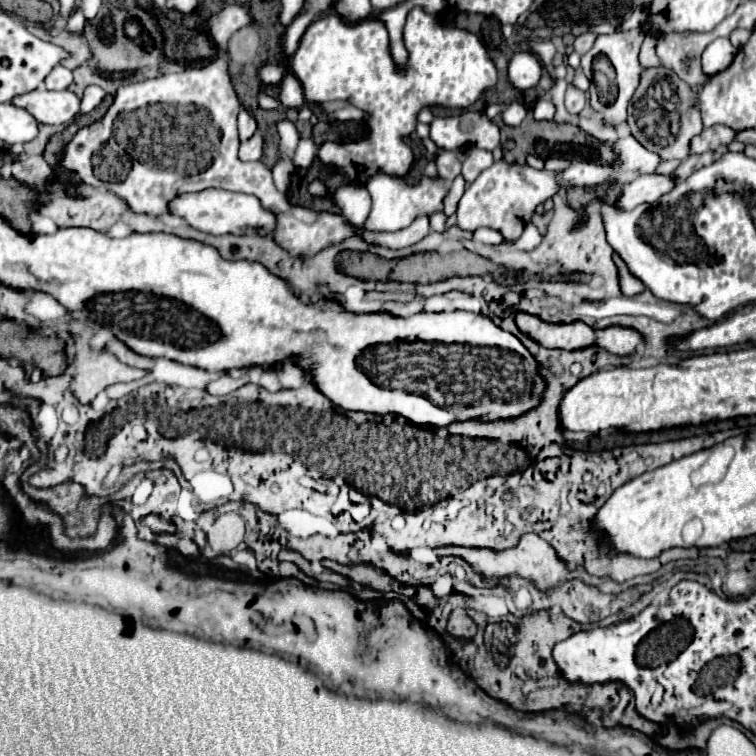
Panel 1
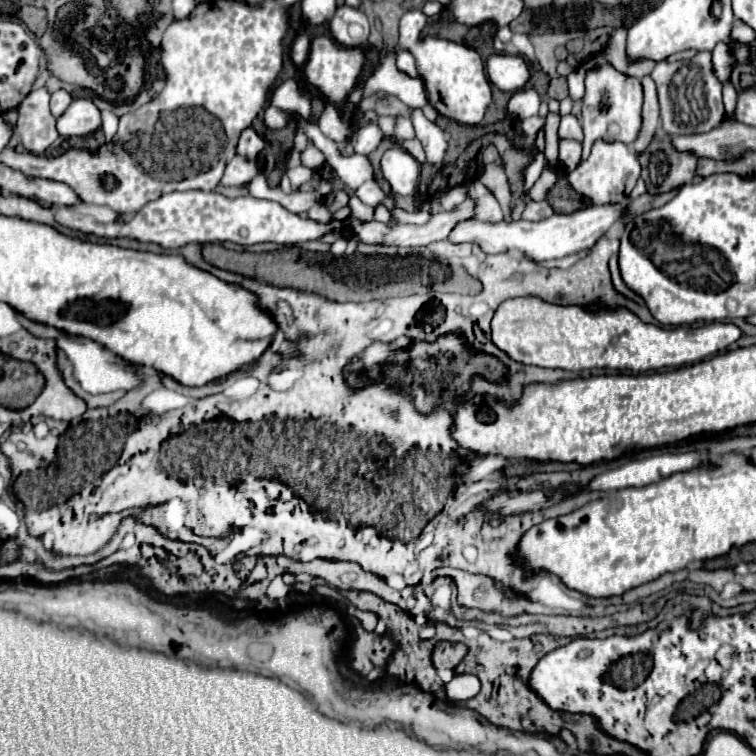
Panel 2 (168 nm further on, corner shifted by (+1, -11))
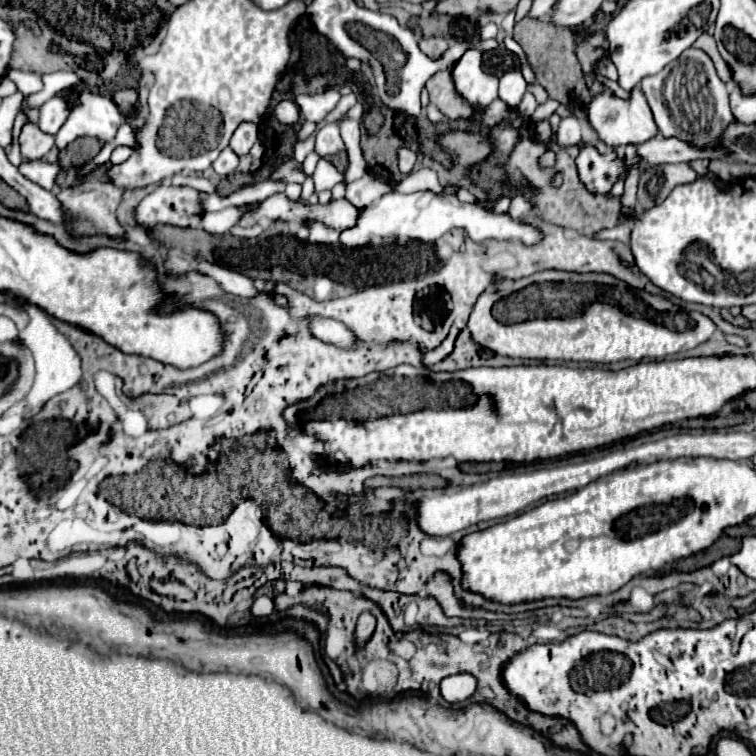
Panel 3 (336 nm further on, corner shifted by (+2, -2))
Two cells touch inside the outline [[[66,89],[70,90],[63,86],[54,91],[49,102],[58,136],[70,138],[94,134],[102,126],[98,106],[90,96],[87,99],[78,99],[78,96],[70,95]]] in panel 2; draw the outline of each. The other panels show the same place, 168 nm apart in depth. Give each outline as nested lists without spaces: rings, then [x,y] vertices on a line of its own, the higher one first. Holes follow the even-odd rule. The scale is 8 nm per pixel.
[[[63,86],[61,89],[58,89],[58,91],[54,91],[51,95],[49,106],[54,118],[62,115],[62,112],[64,112],[68,105],[70,105],[71,101],[73,101],[75,95],[70,95],[66,89],[70,90],[68,87]]]
[[[74,96],[62,115],[55,117],[58,136],[70,138],[94,134],[102,126],[100,112],[90,96],[87,96],[87,99],[78,99],[78,96]]]

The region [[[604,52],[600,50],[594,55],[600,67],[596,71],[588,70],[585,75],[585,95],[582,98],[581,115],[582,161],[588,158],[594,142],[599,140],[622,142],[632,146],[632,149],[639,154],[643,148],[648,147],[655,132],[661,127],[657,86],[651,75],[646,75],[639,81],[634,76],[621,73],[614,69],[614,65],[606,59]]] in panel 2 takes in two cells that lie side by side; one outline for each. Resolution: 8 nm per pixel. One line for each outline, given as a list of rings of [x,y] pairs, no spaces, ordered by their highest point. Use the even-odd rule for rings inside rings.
[[[600,50],[594,55],[600,63],[600,67],[596,71],[588,70],[585,75],[585,95],[582,98],[581,115],[582,161],[588,158],[594,142],[599,140],[617,141],[625,145],[633,144],[642,125],[643,88],[641,81],[614,69],[614,65],[606,59],[604,52],[604,50]]]
[[[650,74],[642,78],[641,84],[643,88],[642,125],[636,140],[630,145],[637,154],[642,152],[643,148],[648,147],[655,132],[661,127],[657,86]]]

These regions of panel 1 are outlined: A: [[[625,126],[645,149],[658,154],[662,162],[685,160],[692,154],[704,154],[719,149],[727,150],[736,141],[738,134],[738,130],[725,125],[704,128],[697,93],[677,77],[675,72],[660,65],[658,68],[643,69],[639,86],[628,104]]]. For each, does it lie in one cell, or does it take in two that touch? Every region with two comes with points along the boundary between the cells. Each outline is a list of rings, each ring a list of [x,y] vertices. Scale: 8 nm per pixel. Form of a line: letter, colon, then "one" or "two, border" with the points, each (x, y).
A: two, border (704, 129), (690, 141), (690, 154)

